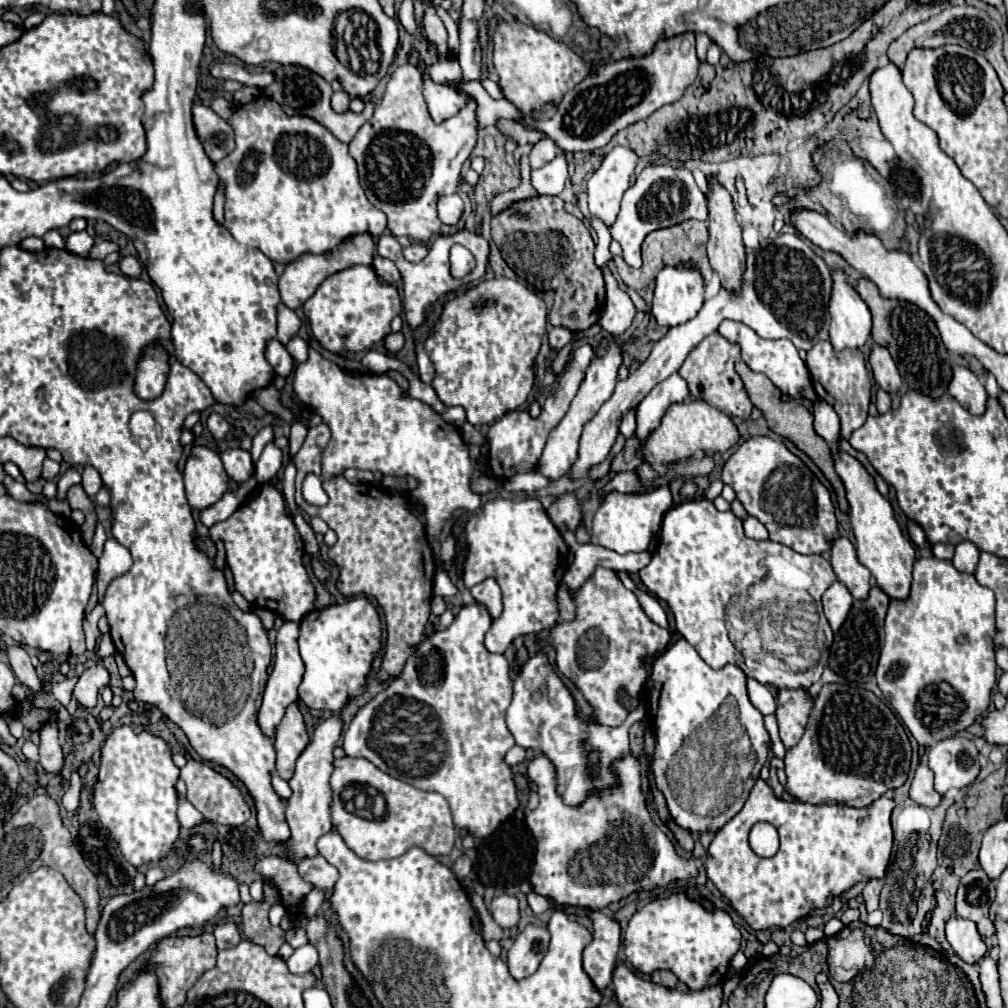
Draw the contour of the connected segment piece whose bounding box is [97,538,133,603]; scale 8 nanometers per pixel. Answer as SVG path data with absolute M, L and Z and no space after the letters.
M107 538L105 548L103 548L103 556L99 558L99 584L97 584L98 601L103 602L105 595L105 588L107 584L125 574L131 568L133 560L131 554L125 546L121 546L115 538Z

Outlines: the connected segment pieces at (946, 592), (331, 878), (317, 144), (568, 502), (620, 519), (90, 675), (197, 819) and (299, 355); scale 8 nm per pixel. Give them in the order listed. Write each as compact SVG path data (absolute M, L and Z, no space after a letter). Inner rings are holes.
M919 558L913 566L913 584L907 600L891 600L884 620L885 638L880 648L877 666L877 684L889 698L903 724L921 746L931 746L943 738L951 738L953 732L961 732L975 722L975 718L987 712L991 702L991 690L995 678L995 648L991 638L995 636L995 596L989 588L981 586L973 574L961 574L949 560ZM935 680L947 680L963 700L967 700L967 712L963 720L931 732L919 724L915 716L915 700L927 684Z
M317 854L313 858L299 860L299 876L303 880L311 882L315 888L323 888L323 890L331 892L331 888L335 886L337 878L339 878L339 870L335 866L331 866L321 854Z
M267 96L235 108L227 122L235 130L235 148L215 164L215 172L225 186L223 226L239 244L259 248L273 262L289 264L303 254L329 252L355 234L367 232L379 238L387 230L387 216L367 200L359 184L357 164L349 156L347 144L339 142L319 122L307 116L287 116L281 106Z
M563 494L563 496L559 496L551 504L551 508L547 510L547 514L557 524L559 530L563 530L563 528L575 530L579 526L579 520L581 520L581 508L579 508L579 502L577 502L575 494Z
M661 486L641 494L621 494L621 492L607 492L601 500L599 510L593 516L591 526L591 544L603 546L617 554L629 552L643 552L649 548L651 538L661 528L665 512L673 506L673 496L669 486Z
M95 664L95 666L83 670L83 674L81 674L81 678L73 690L73 696L79 700L81 706L93 708L97 704L99 688L103 688L107 684L109 684L107 668L103 668L101 664Z
M179 800L179 822L183 828L195 830L197 826L201 826L205 822L205 818L187 800Z
M289 340L285 347L295 362L307 360L307 342L305 340Z

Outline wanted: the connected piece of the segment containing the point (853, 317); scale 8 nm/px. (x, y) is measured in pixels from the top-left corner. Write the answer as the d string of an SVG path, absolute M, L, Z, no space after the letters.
M831 268L833 290L829 304L829 336L835 350L861 348L871 334L871 312L843 270Z

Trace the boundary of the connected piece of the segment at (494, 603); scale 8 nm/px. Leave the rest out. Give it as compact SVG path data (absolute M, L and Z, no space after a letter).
M489 578L489 580L485 580L485 582L477 584L477 586L473 586L471 588L471 596L475 598L477 604L481 604L481 606L487 608L491 620L495 620L495 618L501 616L501 612L503 612L501 588L499 588L499 584L493 578Z

